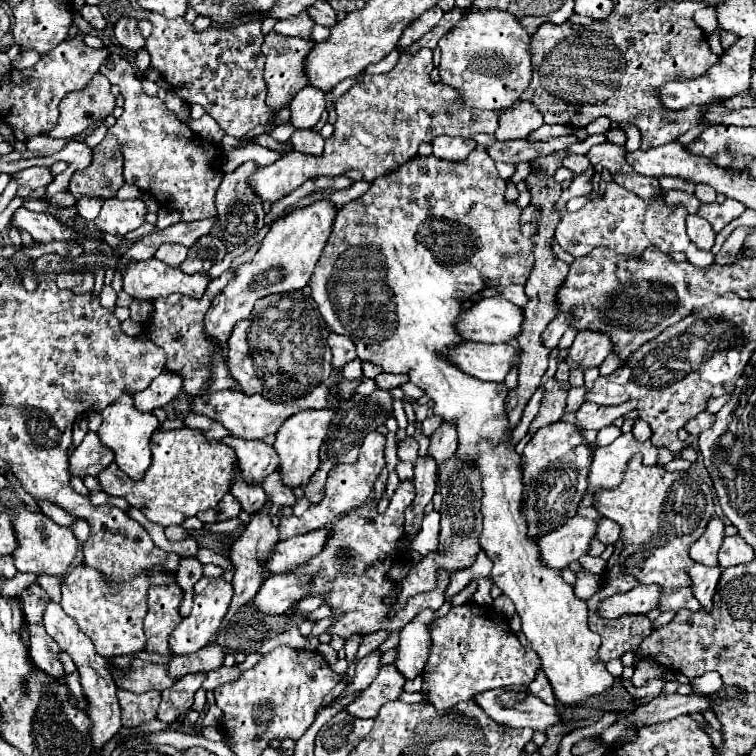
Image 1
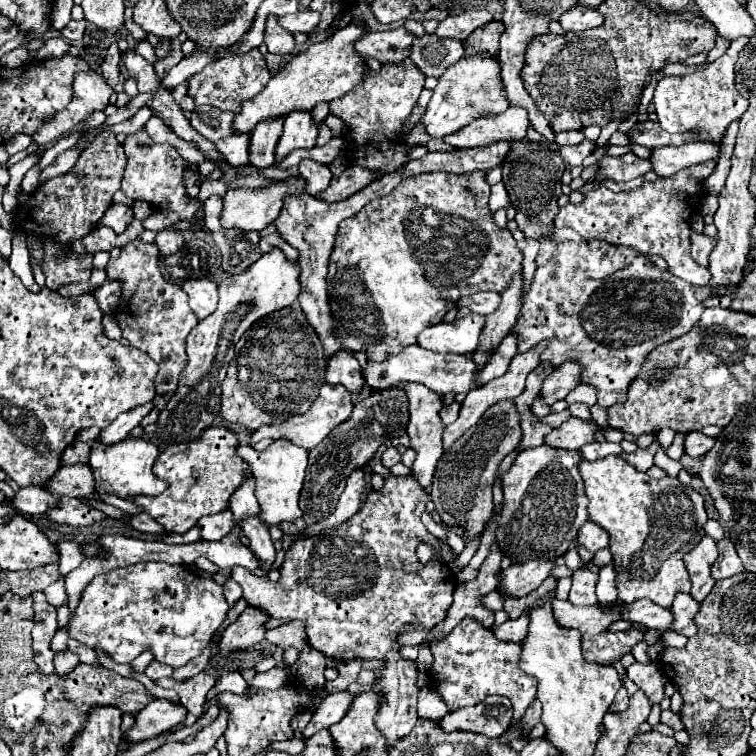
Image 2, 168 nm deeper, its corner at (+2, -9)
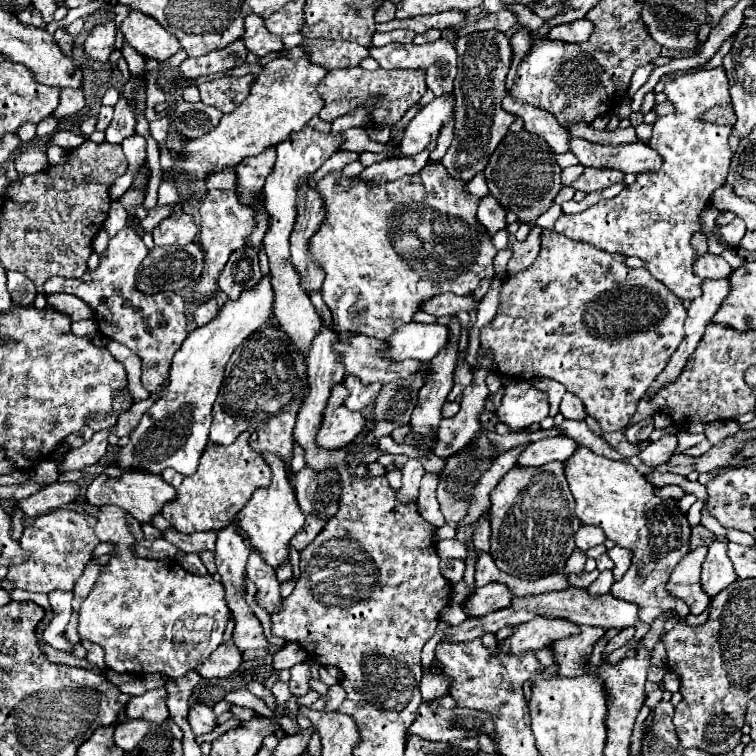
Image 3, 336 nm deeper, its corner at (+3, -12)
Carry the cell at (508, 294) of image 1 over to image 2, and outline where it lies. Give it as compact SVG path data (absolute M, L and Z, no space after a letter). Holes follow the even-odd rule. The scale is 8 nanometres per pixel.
M477 293L471 297L463 297L457 307L467 307L479 315L489 315L497 309L499 303L501 303L501 295L497 293Z

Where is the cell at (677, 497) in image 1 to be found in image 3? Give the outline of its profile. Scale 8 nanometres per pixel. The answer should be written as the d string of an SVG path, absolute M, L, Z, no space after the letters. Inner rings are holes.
M578 446L576 452L564 462L564 474L576 500L576 516L582 524L602 528L606 538L634 552L632 566L620 582L612 584L610 594L618 600L640 606L642 622L652 622L664 612L676 612L676 616L684 620L690 614L688 606L670 596L666 590L672 570L690 552L690 524L678 512L676 502L658 498L654 494L654 486L632 464L608 460L584 446Z

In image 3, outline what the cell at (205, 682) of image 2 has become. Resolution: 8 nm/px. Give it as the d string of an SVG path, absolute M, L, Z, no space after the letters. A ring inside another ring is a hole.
M196 702L196 704L192 706L192 710L188 712L188 722L190 722L190 726L192 726L194 736L208 734L208 732L212 732L212 730L218 726L216 714L212 712L212 708L208 708L206 704L200 704L200 702Z

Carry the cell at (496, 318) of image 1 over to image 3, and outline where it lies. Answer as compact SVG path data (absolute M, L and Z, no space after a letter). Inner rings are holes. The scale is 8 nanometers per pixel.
M404 324L388 336L386 348L382 352L388 360L420 360L430 362L446 344L448 344L448 328L440 324Z

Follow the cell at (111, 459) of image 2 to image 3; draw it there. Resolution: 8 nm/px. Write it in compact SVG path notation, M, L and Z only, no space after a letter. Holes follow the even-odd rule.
M126 472L122 478L108 478L106 476L98 476L96 480L92 480L92 484L88 486L86 498L92 506L104 506L104 504L116 504L124 510L128 510L140 524L148 524L152 520L152 516L160 514L162 506L172 502L172 498L176 498L176 490L166 484L160 476L152 476L152 474L144 474L144 472Z

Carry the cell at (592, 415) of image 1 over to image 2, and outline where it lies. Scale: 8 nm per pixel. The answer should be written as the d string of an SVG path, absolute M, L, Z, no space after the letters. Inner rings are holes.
M569 417L569 421L563 421L561 427L553 429L545 437L545 443L559 449L581 449L585 443L595 441L597 431L601 433L603 429L595 421Z

